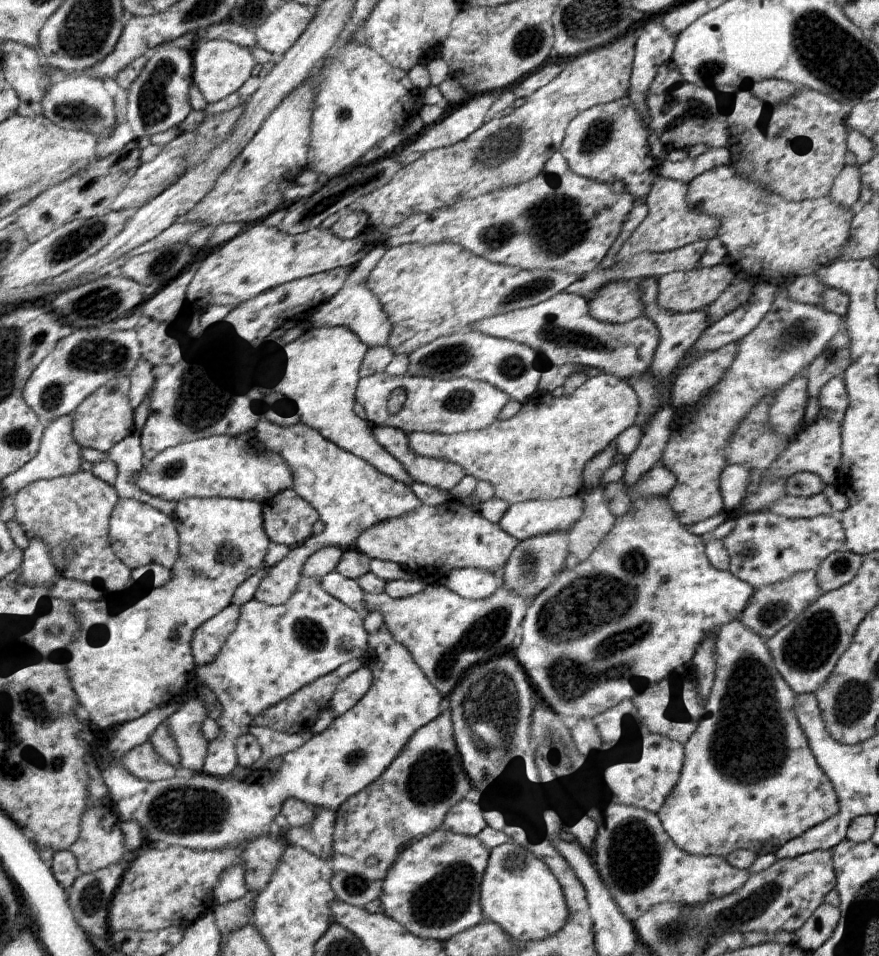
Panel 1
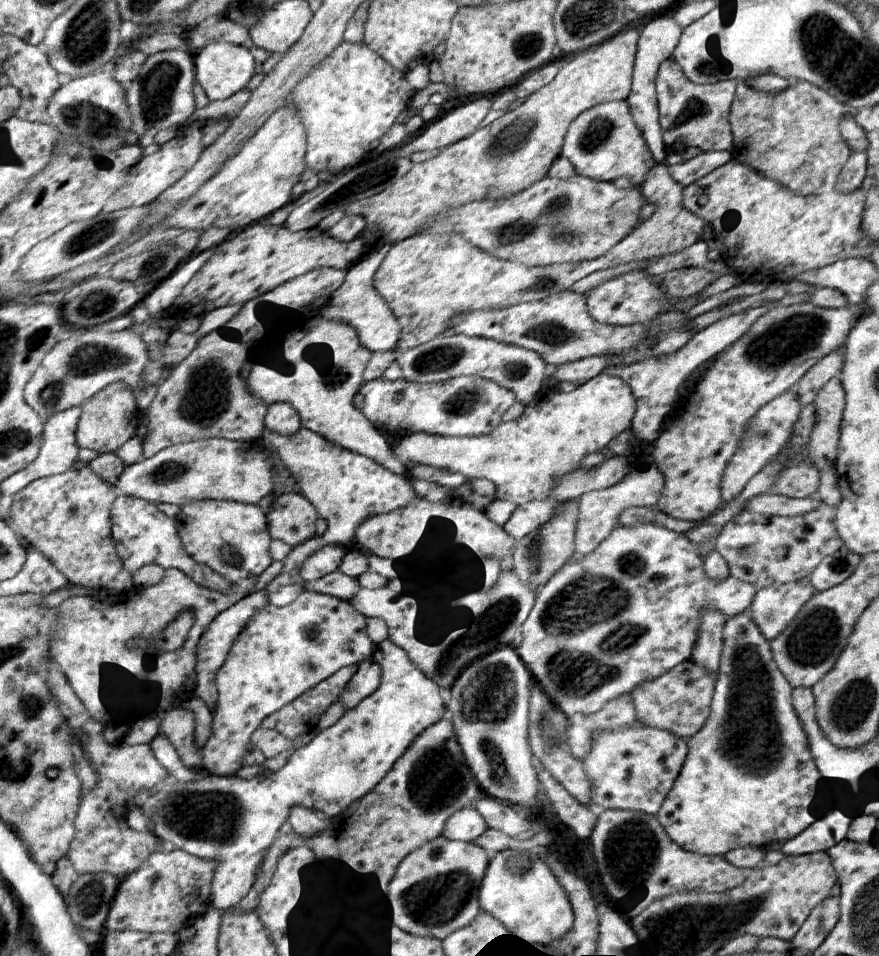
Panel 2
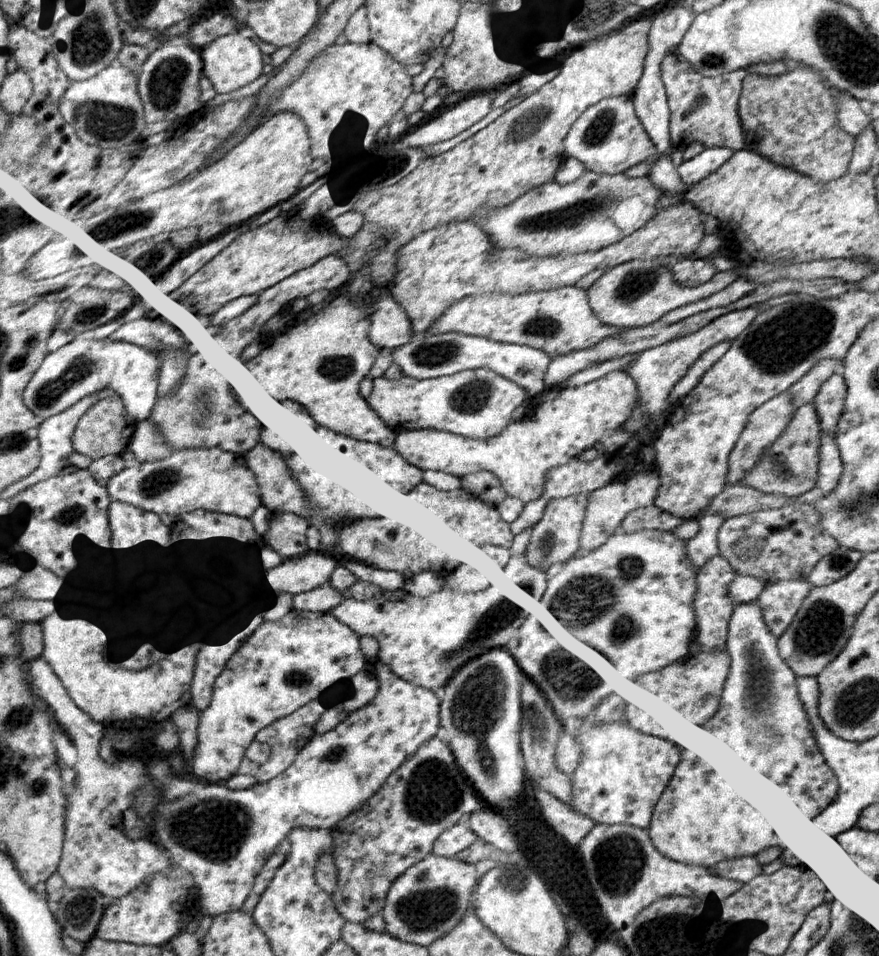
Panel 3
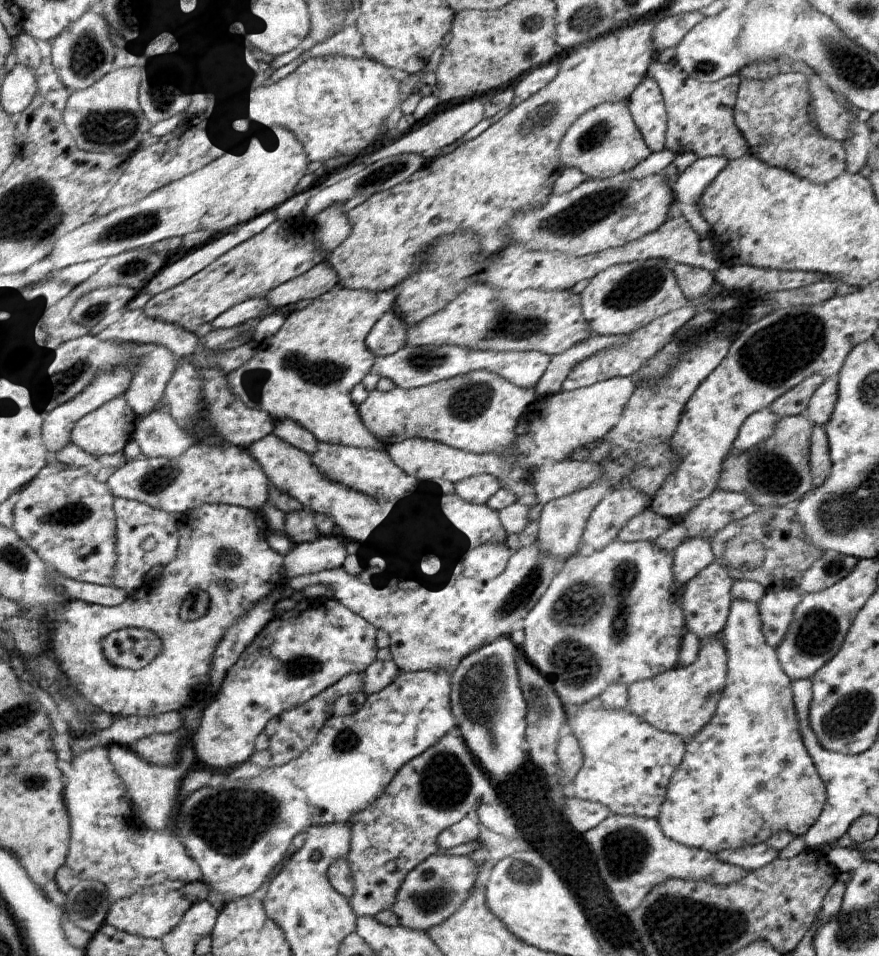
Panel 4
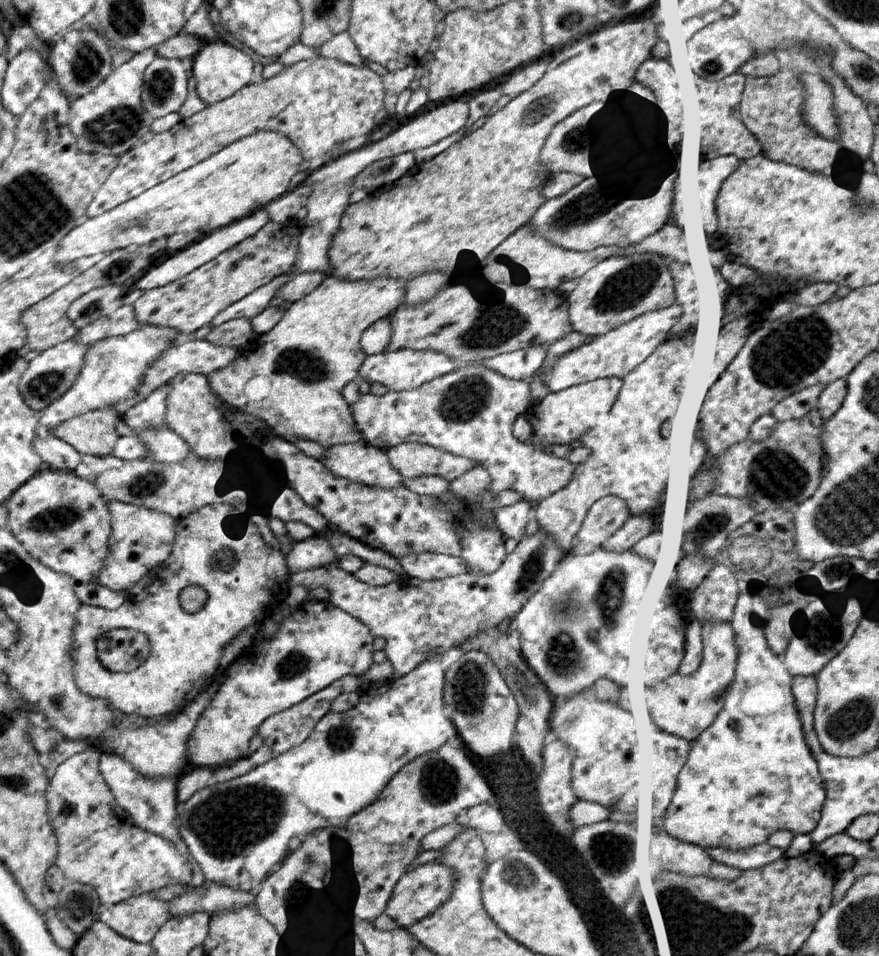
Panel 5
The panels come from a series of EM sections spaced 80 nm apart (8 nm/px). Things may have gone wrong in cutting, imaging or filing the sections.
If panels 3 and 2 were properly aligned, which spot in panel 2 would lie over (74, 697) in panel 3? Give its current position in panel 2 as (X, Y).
(80, 690)

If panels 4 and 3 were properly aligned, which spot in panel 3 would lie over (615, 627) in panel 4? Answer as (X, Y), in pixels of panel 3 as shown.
(618, 624)

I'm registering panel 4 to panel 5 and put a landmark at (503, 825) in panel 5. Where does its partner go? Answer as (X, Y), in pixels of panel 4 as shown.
(512, 825)

